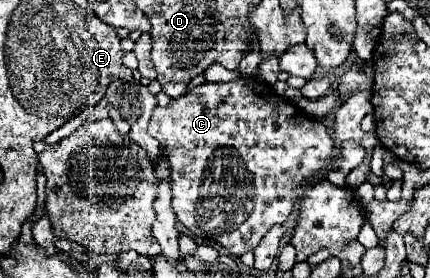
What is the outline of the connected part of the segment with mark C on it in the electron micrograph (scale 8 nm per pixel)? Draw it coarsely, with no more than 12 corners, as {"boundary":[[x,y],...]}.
{"boundary":[[256,77],[148,125],[174,211],[240,257],[334,163]]}

